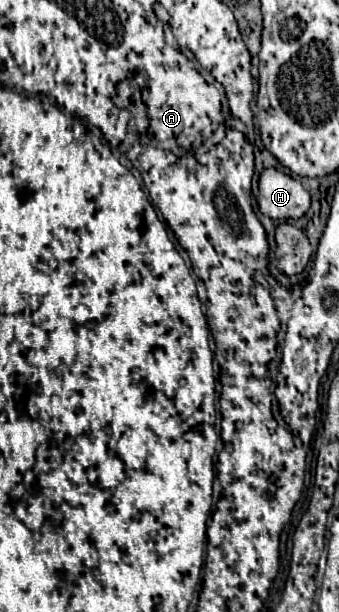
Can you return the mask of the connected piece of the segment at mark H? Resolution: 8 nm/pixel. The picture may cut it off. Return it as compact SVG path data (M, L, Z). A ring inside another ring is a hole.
M267 168L259 178L257 204L265 216L275 220L289 220L301 218L309 210L311 196L299 180L281 170Z

